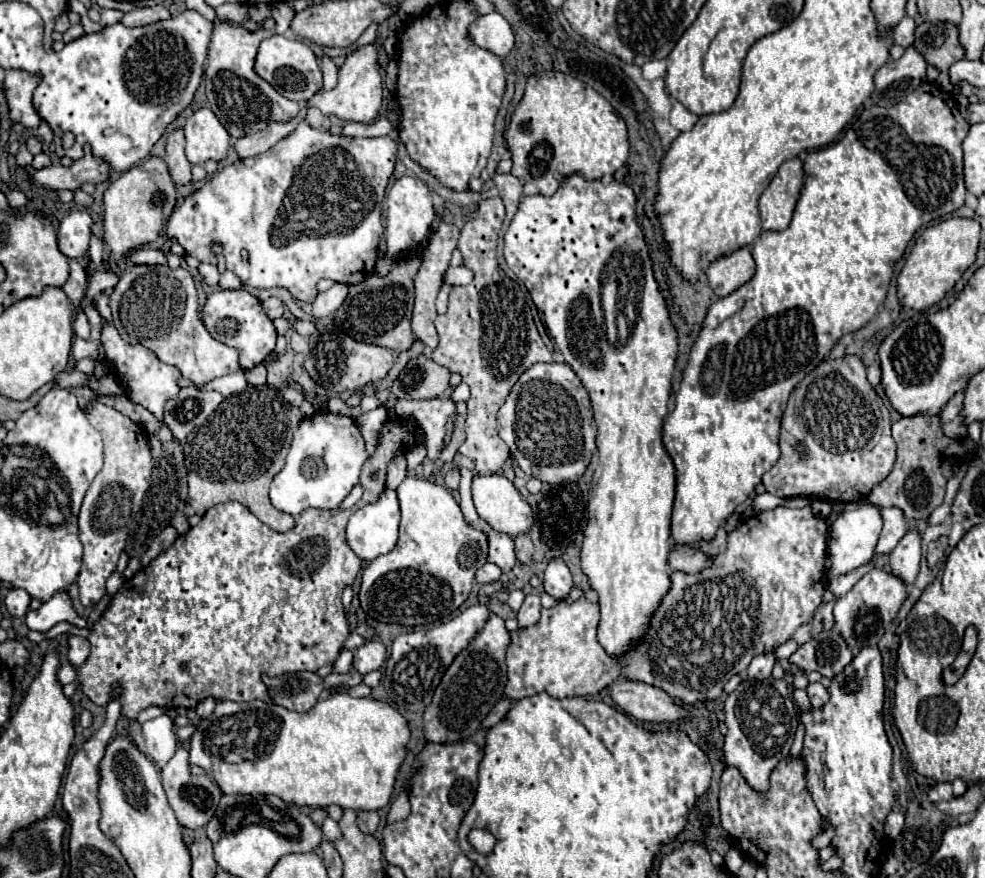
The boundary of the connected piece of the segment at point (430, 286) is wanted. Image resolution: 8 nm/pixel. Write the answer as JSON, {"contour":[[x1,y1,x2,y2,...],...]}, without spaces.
{"contour":[[441,223,439,225,439,231,433,235,431,243,423,249,423,265,419,269,419,273,415,275,415,309,413,309,413,319,411,319,411,325,413,325,413,333,415,333,415,339,423,341,425,347,429,349,435,349,437,345,437,331,435,331,435,317,437,317,437,311,435,311,435,297,443,285,443,273,447,271,449,267,449,261,451,261,451,253,457,249,457,239,459,239,459,229,457,225,453,223]]}

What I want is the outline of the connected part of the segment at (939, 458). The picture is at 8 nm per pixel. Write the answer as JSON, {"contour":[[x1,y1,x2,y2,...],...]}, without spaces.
{"contour":[[937,415,901,417,893,423,893,439,897,443,895,467,889,477,869,493,867,499,879,507,897,507,907,519,927,519,929,513,943,503,945,483,951,477,953,467,953,457,949,451,959,441,941,433]]}

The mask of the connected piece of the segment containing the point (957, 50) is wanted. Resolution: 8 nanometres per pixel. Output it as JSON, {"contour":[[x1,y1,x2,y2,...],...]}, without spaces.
{"contour":[[921,23,915,31,915,49,921,51,927,59,927,63,935,65,941,75,937,79,939,87,943,91,951,91,951,83,949,83,949,75,947,69,965,57,963,47,959,43,959,27,951,25,951,23]]}

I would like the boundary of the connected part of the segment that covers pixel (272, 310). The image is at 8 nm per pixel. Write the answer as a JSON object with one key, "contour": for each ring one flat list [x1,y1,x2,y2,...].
{"contour":[[269,297,269,299,265,299,265,301,263,301,263,309,265,309,265,313,267,313,271,319,279,319,279,317,283,317,283,311,285,311,281,299,277,299,277,297]]}

